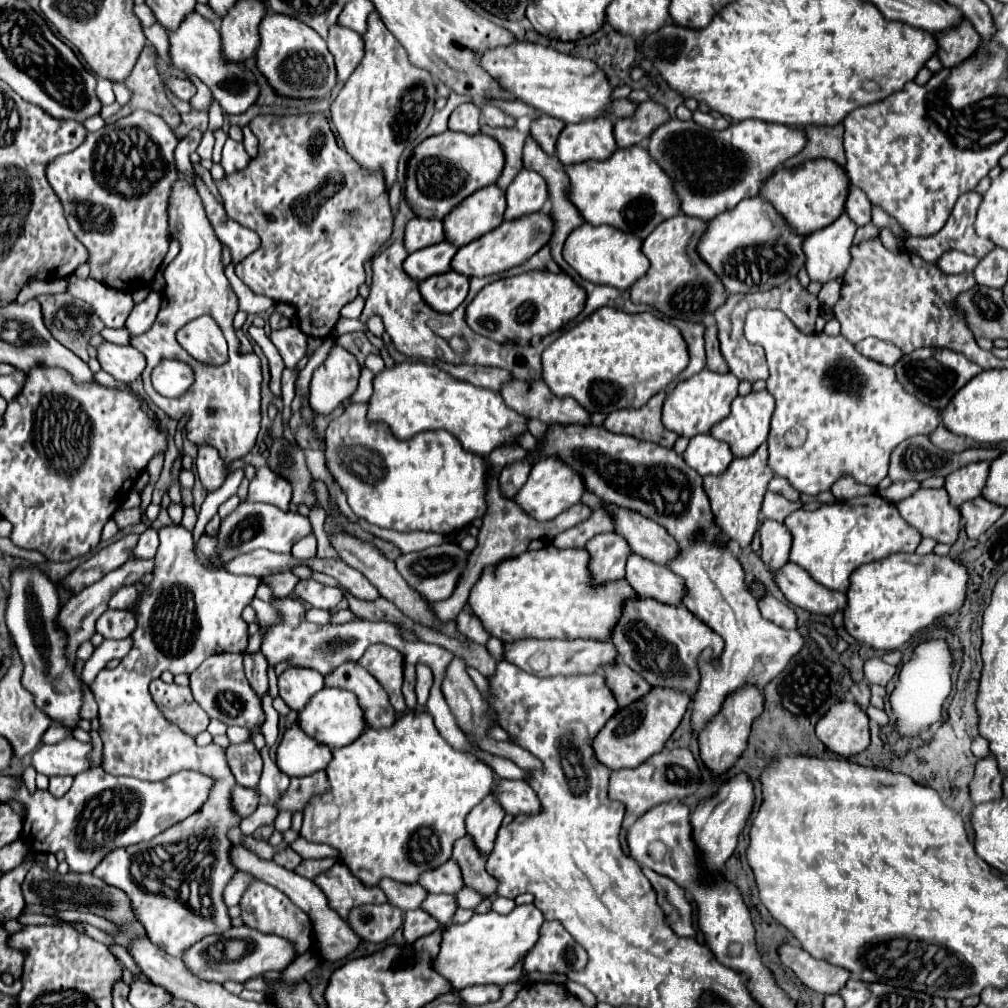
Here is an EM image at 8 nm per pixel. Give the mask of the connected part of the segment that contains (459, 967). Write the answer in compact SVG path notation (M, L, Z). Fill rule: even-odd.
M534 904L516 906L510 914L498 914L488 910L474 914L466 924L450 924L442 936L440 954L434 960L438 974L450 980L452 988L462 990L476 984L510 984L524 972L524 958L536 946L540 938L540 926L544 918Z

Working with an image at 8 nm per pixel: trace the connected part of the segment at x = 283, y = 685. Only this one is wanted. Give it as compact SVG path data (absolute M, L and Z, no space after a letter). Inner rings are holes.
M288 668L278 678L280 698L290 706L290 710L300 712L308 700L324 688L324 676L314 670L302 670L302 668Z

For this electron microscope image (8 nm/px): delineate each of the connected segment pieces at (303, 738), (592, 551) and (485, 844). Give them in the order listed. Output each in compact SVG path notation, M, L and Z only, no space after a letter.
M298 722L284 732L284 738L276 748L276 764L290 778L310 776L318 770L326 770L330 760L332 750L326 744L310 738Z
M598 534L598 538L592 538L586 544L586 550L590 554L590 578L592 586L604 586L608 582L616 582L624 578L624 566L626 558L630 556L630 548L618 534Z
M490 796L484 798L484 802L468 814L466 832L480 856L488 856L494 850L494 840L502 824L502 818L502 808L494 806L494 802L490 802Z

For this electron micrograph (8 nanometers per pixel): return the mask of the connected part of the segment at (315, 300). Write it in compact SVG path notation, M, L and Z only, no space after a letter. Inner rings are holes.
M324 114L256 116L250 122L250 130L260 140L258 156L250 160L246 170L228 174L216 182L228 216L262 238L262 246L236 266L236 274L254 294L294 306L306 336L326 338L334 330L342 306L358 296L358 286L366 280L364 262L392 234L386 186L374 174L362 174L358 170L358 164L338 146Z

